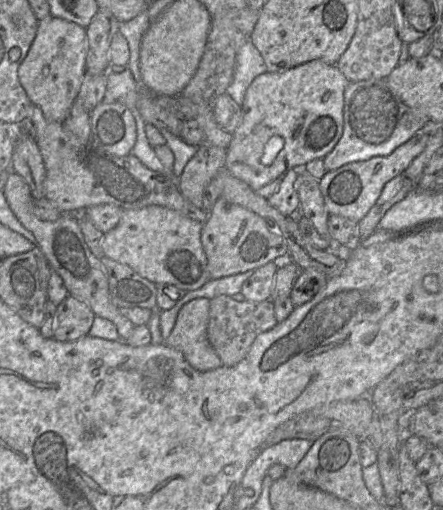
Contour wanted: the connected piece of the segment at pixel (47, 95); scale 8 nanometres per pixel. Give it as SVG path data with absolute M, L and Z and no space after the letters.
M53 16L38 22L36 36L32 45L19 66L18 78L27 96L34 106L39 107L49 121L64 122L75 101L85 75L85 62L88 49L86 28Z

